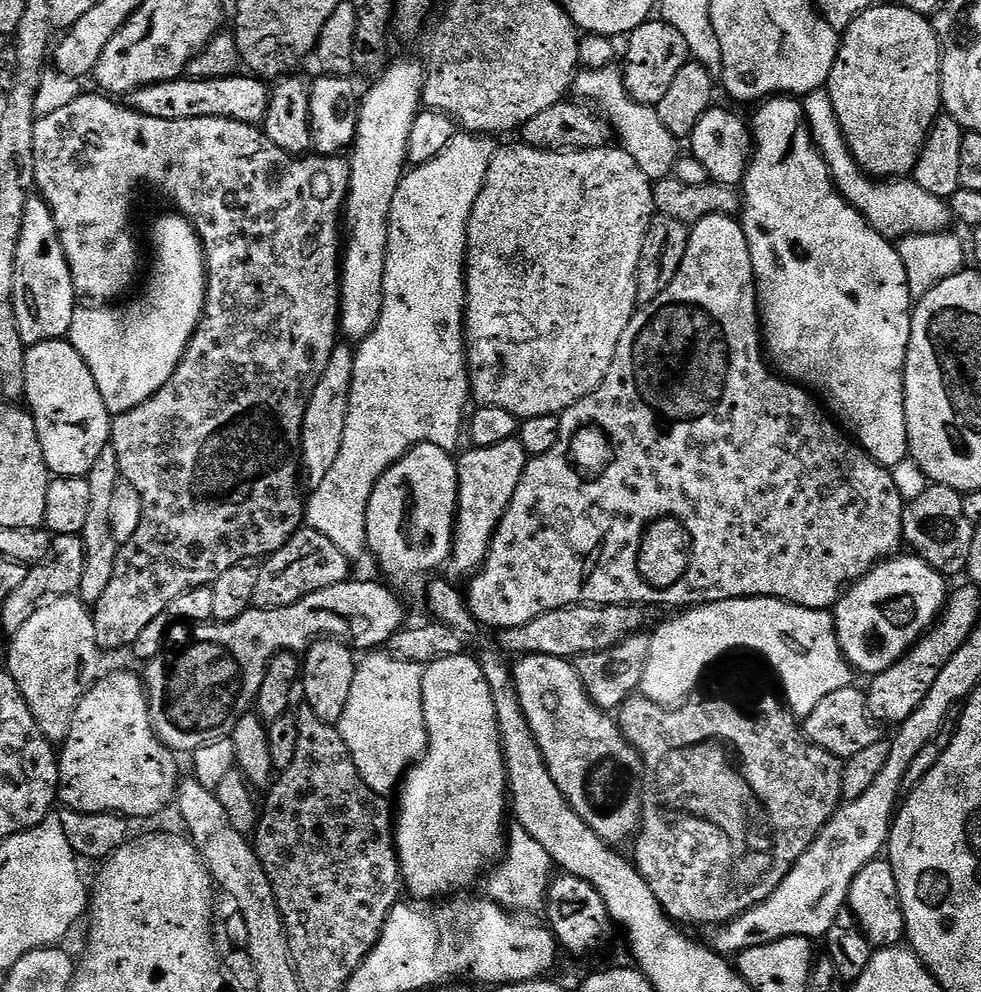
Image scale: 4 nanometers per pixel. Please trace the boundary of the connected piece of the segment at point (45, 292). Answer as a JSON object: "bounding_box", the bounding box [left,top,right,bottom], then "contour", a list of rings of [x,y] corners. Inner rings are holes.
{"bounding_box":[12,194,78,346],"contour":[[[38,194],[29,198],[26,214],[22,214],[12,301],[14,314],[18,314],[18,334],[22,334],[25,346],[67,337],[78,307],[76,287],[62,250],[62,242],[58,238],[58,226],[54,226],[54,214]]]}

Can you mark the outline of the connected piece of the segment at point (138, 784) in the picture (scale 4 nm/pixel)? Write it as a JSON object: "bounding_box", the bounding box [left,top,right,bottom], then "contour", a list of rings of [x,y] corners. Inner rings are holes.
{"bounding_box":[58,672,177,816],"contour":[[[112,672],[101,675],[96,685],[76,703],[72,725],[58,752],[60,790],[58,800],[64,808],[86,814],[115,812],[117,816],[156,816],[176,798],[177,753],[158,739],[152,728],[148,693],[143,679],[132,672]]]}

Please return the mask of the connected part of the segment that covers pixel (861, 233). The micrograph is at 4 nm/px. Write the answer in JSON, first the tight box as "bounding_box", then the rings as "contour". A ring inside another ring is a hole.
{"bounding_box":[742,96,914,469],"contour":[[[786,96],[769,98],[763,101],[756,110],[756,117],[750,120],[754,147],[752,163],[748,165],[748,172],[744,176],[742,185],[742,223],[756,275],[762,344],[766,349],[767,359],[771,361],[775,371],[783,379],[799,384],[811,390],[817,397],[823,398],[826,401],[827,411],[843,425],[847,435],[870,454],[870,458],[874,458],[883,468],[894,469],[898,466],[898,462],[909,459],[910,456],[906,410],[904,409],[904,367],[912,329],[911,311],[914,307],[914,301],[908,289],[906,266],[902,266],[899,247],[882,234],[878,234],[878,230],[871,228],[864,215],[853,204],[846,203],[844,197],[841,196],[836,184],[832,181],[832,174],[829,172],[822,154],[812,141],[812,132],[808,129],[809,120],[804,117],[804,106],[799,99]]]}

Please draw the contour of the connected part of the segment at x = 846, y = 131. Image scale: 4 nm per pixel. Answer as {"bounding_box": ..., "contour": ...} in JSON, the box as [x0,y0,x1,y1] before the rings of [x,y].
{"bounding_box":[826,2,942,178],"contour":[[[890,2],[886,6],[878,6],[860,13],[860,16],[842,33],[840,49],[836,55],[834,66],[830,70],[830,78],[826,85],[826,91],[830,102],[834,106],[834,114],[840,123],[840,129],[844,140],[851,150],[852,156],[869,176],[877,178],[908,178],[916,169],[916,163],[920,160],[920,151],[924,148],[926,138],[932,129],[932,123],[941,115],[942,105],[940,102],[940,40],[936,37],[936,31],[932,29],[929,17],[918,14],[909,8],[903,8],[899,2]]]}

